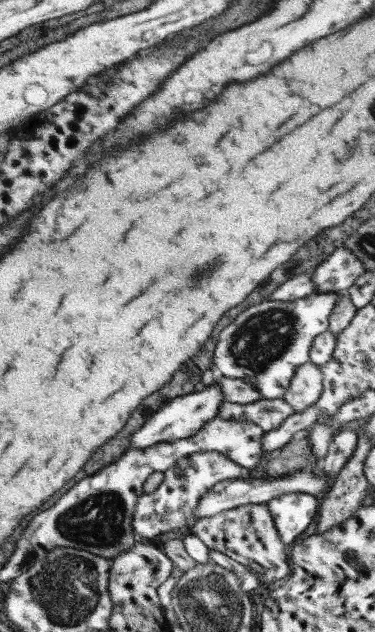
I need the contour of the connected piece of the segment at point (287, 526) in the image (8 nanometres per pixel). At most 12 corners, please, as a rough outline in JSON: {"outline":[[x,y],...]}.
{"outline":[[305,492],[267,502],[290,547],[320,514],[320,498]]}

